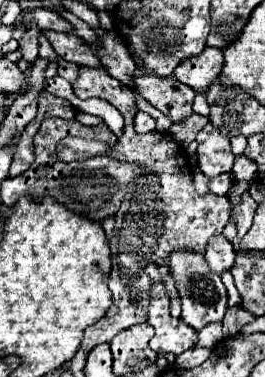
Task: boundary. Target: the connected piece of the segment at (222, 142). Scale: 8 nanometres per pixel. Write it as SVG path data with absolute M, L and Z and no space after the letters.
M209 123L199 131L197 135L197 161L199 169L207 177L215 177L219 173L229 173L235 161L235 155L231 153L230 140Z

